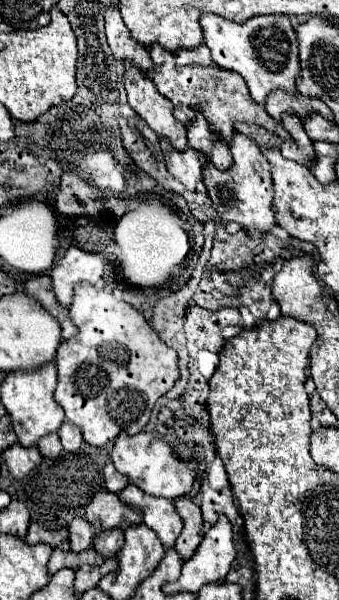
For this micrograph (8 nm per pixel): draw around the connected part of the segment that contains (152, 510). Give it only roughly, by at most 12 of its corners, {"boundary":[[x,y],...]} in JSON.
{"boundary":[[132,484],[118,496],[142,512],[166,550],[182,532],[172,500],[148,496]]}

